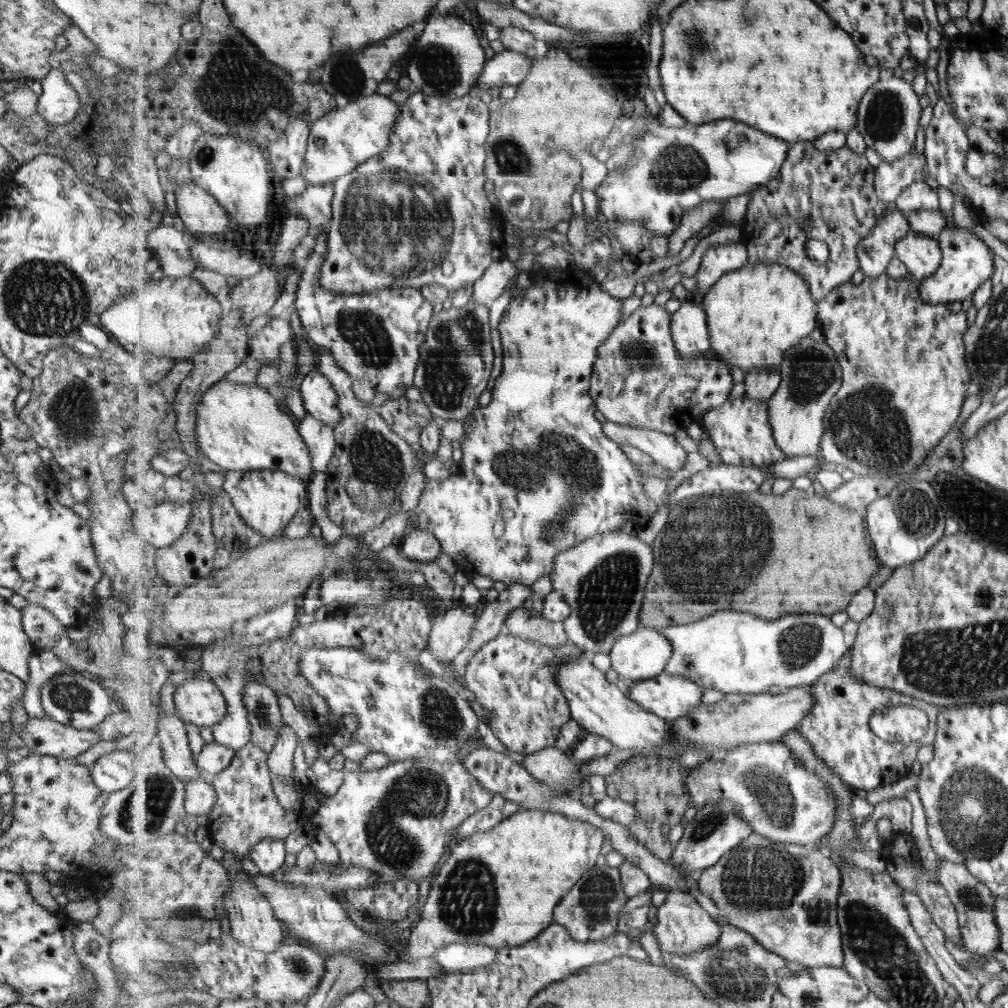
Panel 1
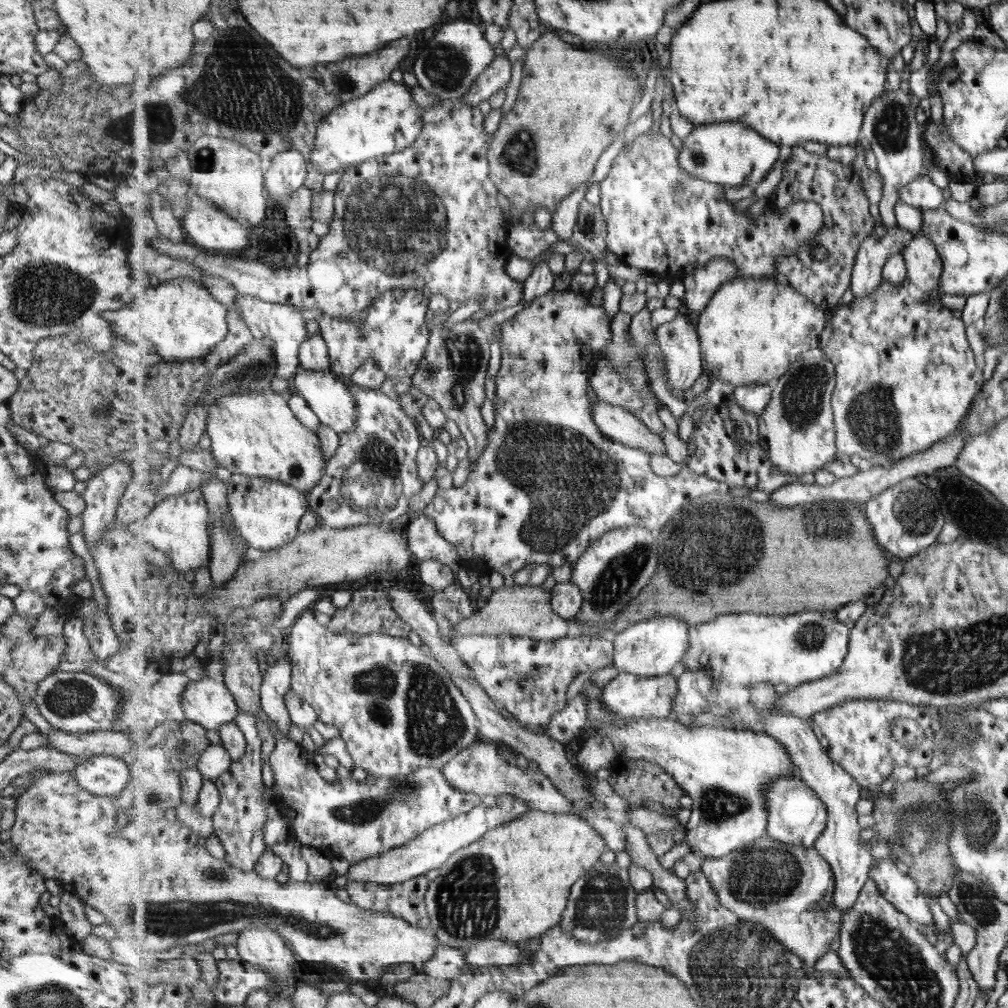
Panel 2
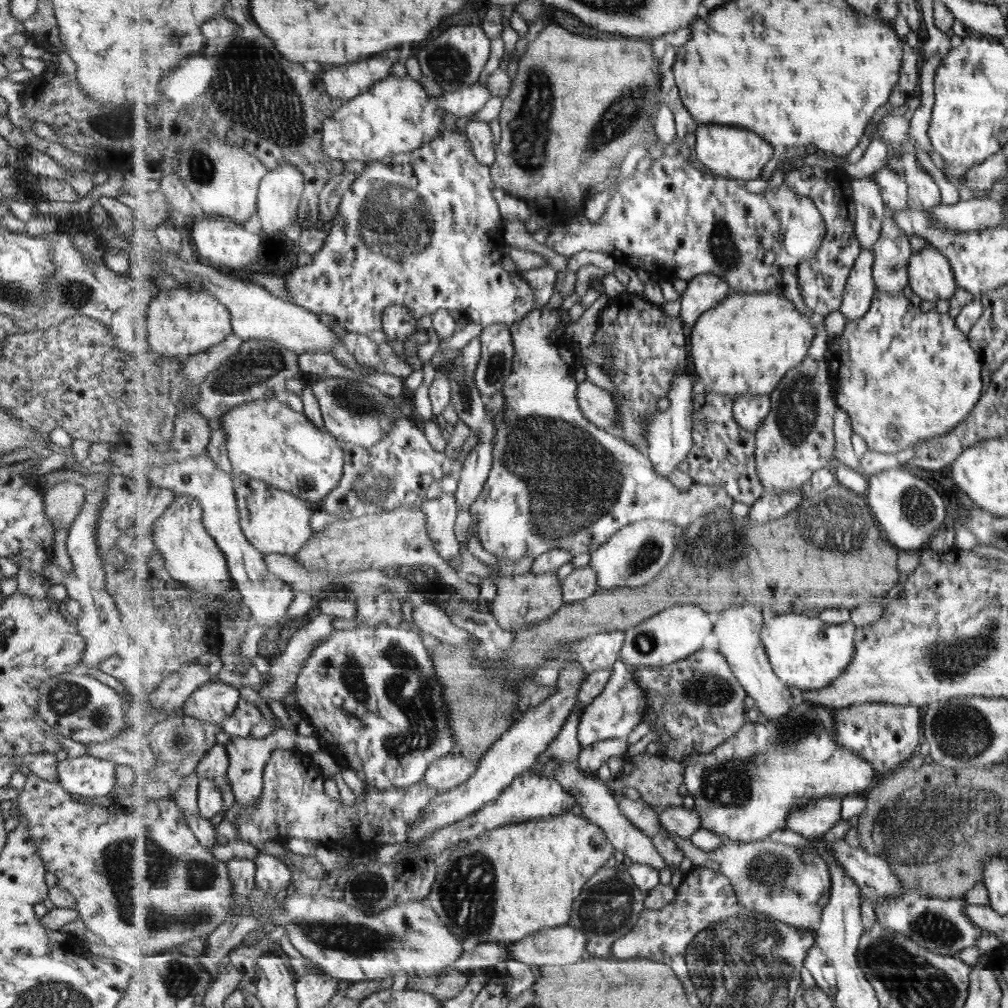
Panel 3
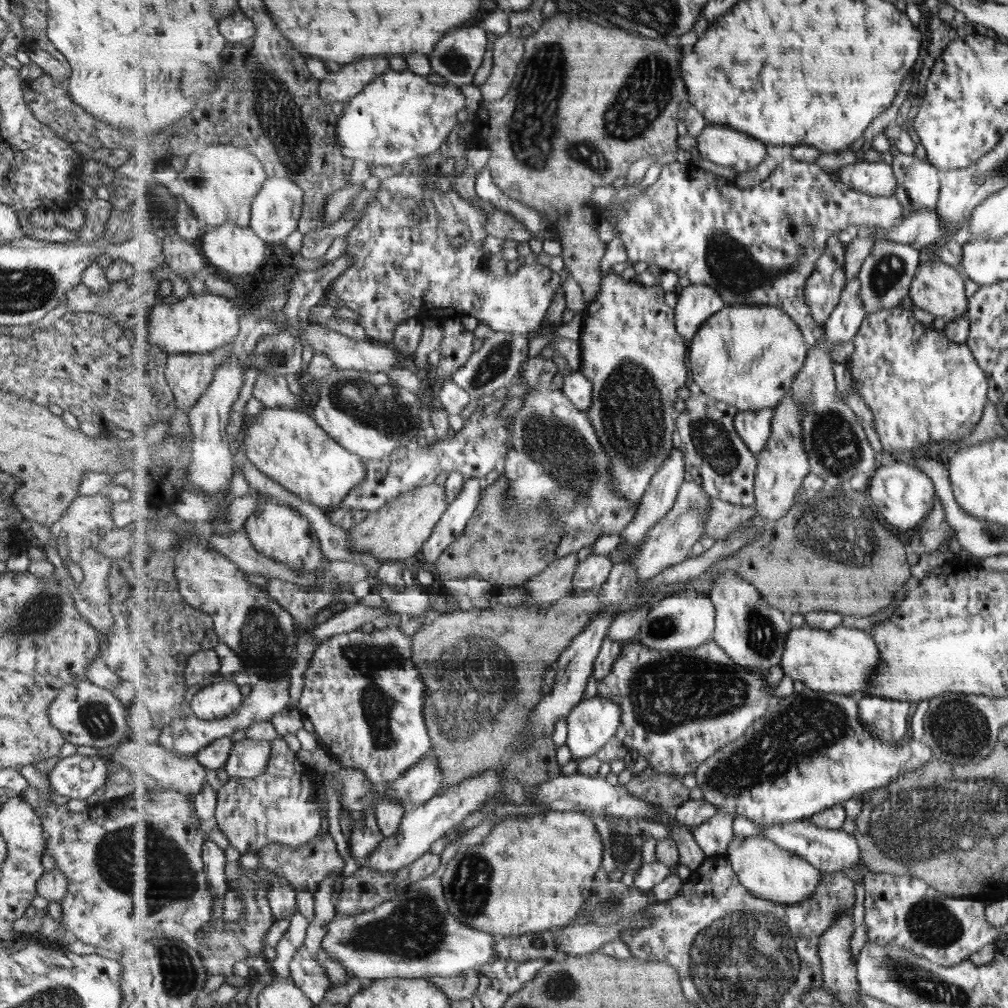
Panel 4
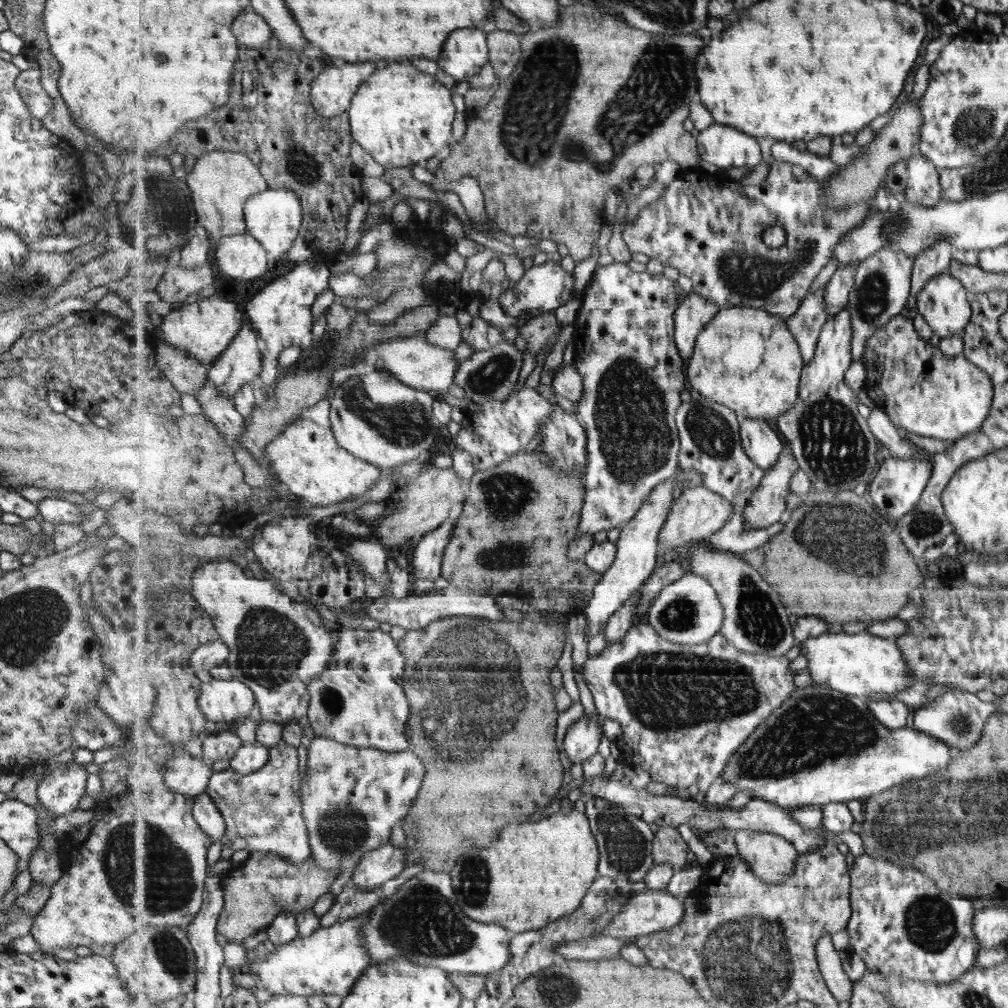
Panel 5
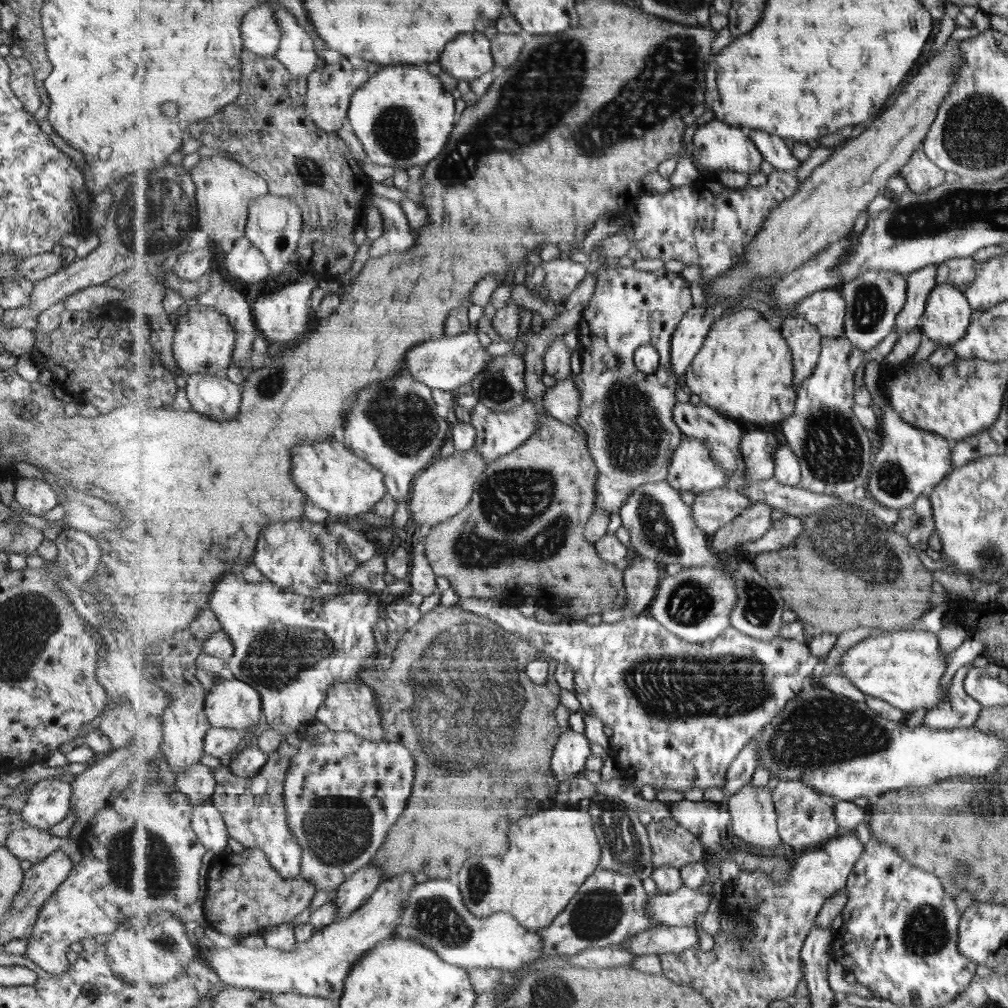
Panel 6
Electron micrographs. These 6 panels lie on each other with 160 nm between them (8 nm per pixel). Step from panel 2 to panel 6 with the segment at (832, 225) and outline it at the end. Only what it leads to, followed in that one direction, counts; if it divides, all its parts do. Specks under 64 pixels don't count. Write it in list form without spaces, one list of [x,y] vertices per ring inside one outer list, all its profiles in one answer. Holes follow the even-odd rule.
[[[788,315],[782,324],[782,334],[791,346],[795,360],[795,389],[813,376],[821,359],[822,339],[819,329],[801,315]]]

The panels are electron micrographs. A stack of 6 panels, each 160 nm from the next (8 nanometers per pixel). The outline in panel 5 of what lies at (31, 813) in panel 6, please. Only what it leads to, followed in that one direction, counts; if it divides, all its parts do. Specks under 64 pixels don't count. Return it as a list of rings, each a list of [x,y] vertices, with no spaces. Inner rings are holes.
[[[75,762],[60,763],[36,784],[39,807],[55,817],[77,810],[87,773]]]

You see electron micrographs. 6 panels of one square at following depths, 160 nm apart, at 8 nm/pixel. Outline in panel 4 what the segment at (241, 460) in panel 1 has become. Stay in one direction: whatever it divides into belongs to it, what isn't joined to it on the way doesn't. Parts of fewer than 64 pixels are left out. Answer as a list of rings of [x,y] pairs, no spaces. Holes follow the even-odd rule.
[[[282,407],[266,408],[256,419],[247,419],[243,439],[247,458],[257,470],[298,494],[303,500],[326,509],[336,508],[367,477],[361,457],[349,452],[307,412]]]

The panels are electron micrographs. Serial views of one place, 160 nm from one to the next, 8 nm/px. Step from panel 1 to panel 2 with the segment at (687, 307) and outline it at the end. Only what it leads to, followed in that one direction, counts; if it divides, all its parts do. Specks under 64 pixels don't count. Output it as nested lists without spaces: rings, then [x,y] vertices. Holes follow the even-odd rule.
[[[681,310],[673,321],[658,326],[655,333],[659,347],[665,354],[667,369],[671,377],[671,380],[669,380],[671,387],[675,389],[675,393],[685,393],[687,395],[704,373],[705,366],[697,317]]]

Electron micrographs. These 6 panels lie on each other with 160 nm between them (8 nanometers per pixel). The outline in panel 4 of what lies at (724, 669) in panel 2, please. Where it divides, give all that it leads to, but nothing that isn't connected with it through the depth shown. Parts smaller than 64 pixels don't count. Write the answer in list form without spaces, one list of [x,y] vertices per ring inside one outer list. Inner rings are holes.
[[[804,623],[790,630],[780,666],[783,674],[793,681],[803,681],[810,689],[859,698],[865,696],[881,661],[878,644],[869,629],[839,625],[828,631]]]

